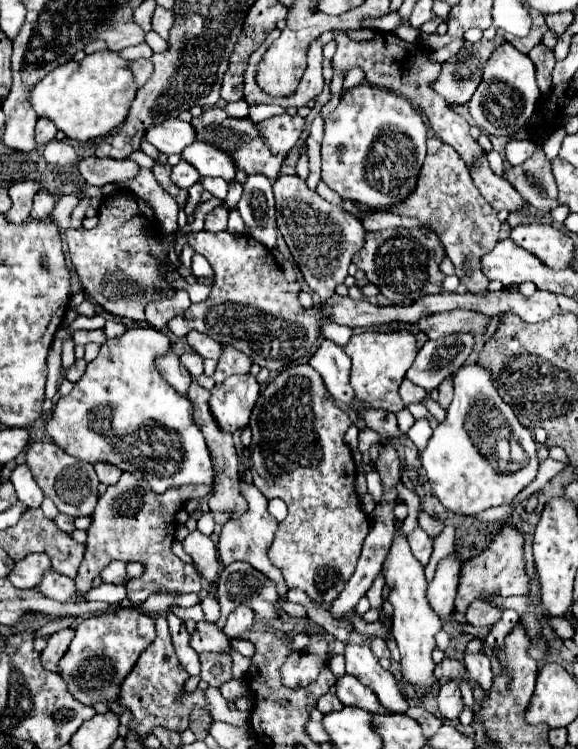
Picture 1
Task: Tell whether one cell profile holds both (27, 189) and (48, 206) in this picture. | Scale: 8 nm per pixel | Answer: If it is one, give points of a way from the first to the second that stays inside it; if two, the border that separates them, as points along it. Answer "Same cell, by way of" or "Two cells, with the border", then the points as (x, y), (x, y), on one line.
Two cells, with the border (31, 219), (31, 211), (33, 208), (34, 196), (36, 196), (36, 194), (38, 194), (38, 192), (43, 188)

